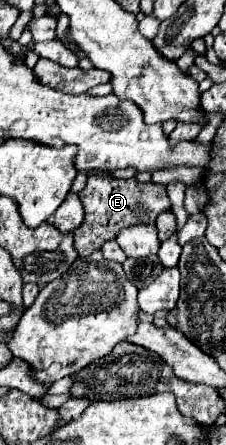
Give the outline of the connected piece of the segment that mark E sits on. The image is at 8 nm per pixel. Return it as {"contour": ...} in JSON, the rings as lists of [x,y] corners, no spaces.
{"contour":[[[101,173],[87,177],[87,185],[79,193],[79,199],[85,207],[85,221],[77,231],[73,231],[79,257],[99,251],[103,243],[115,239],[121,229],[129,225],[155,225],[157,213],[165,213],[165,209],[171,211],[171,201],[165,185],[153,181],[139,183],[135,179],[111,179],[103,177]]]}

